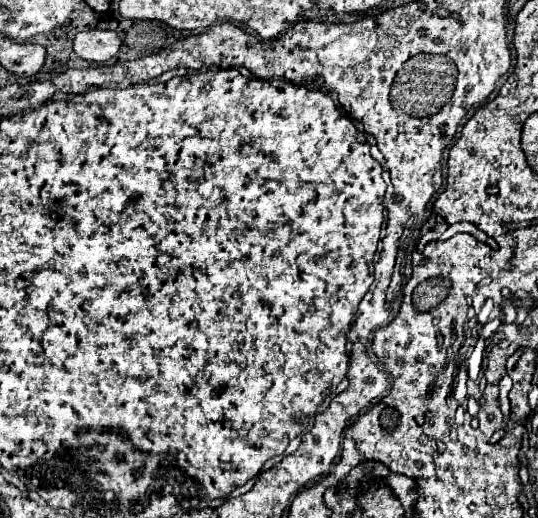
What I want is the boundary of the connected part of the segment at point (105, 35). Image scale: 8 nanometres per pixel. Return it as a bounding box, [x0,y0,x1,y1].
[73,29,121,63]

